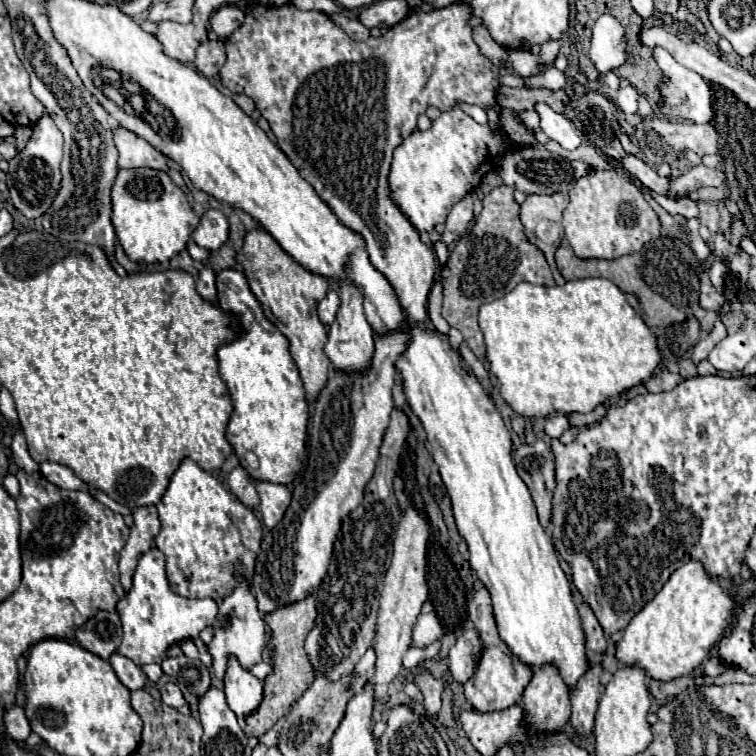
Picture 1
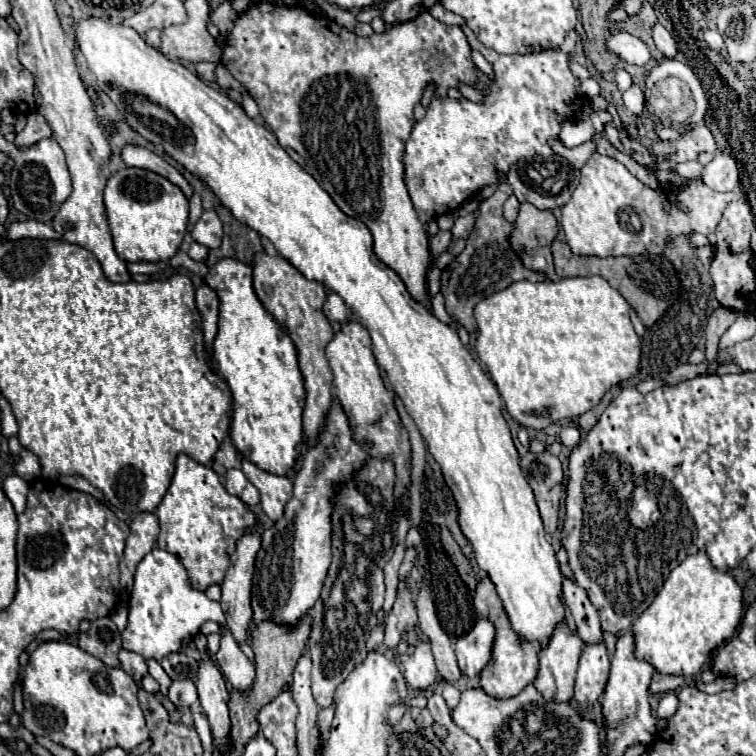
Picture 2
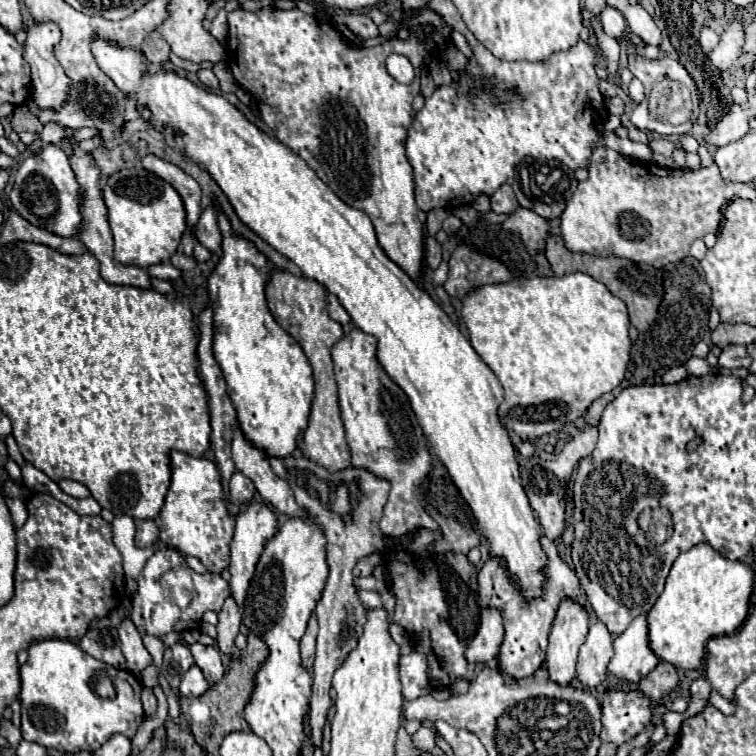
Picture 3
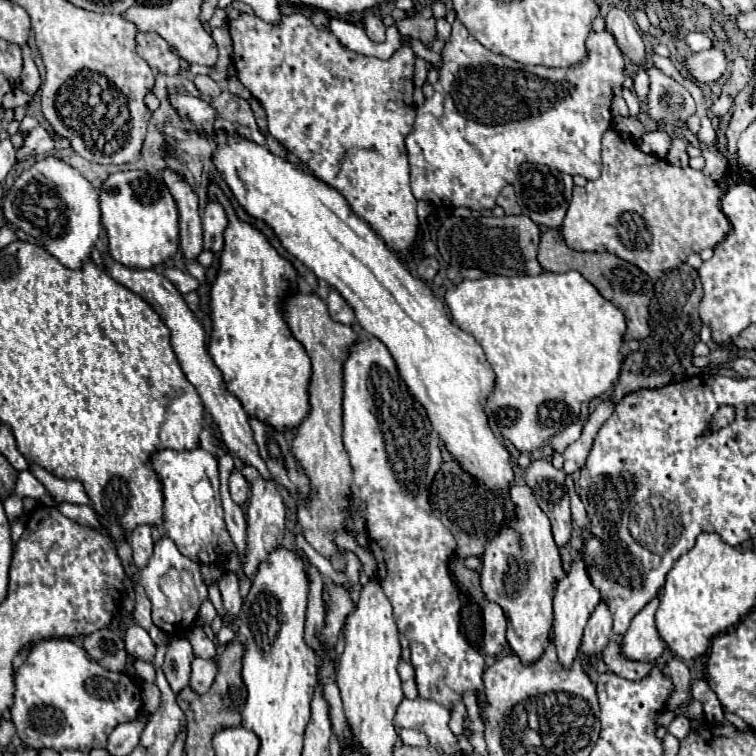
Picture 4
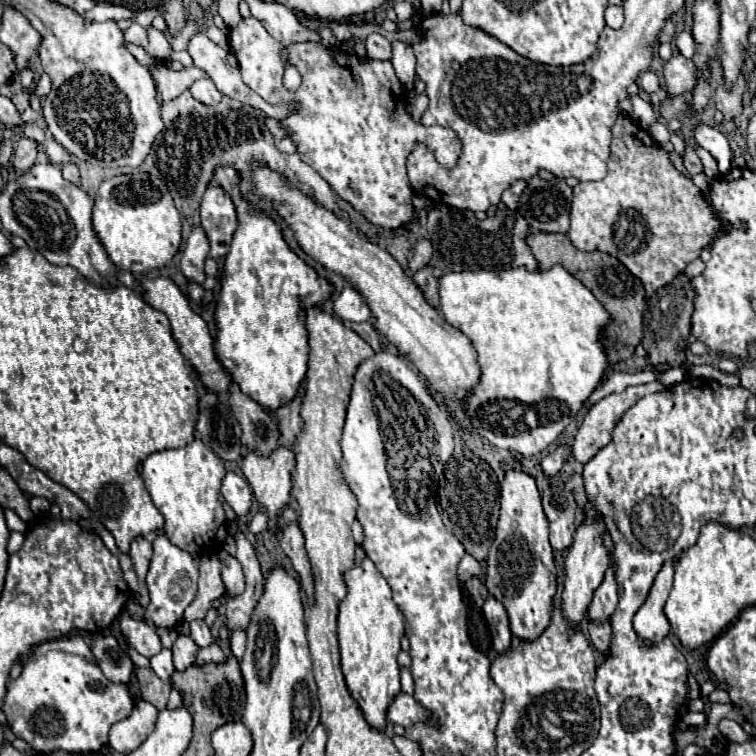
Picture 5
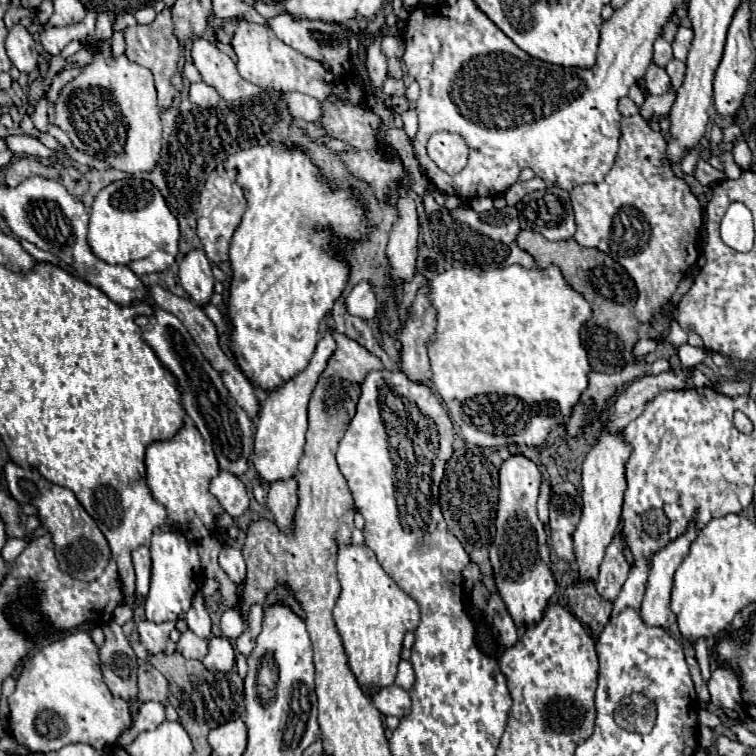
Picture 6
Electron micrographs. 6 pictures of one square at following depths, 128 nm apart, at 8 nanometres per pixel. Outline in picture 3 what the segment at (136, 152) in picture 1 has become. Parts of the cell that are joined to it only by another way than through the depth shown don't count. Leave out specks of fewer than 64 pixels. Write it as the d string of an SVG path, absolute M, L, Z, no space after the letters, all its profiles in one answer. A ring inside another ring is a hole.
M152 154L142 160L142 166L146 170L154 172L156 176L160 176L164 182L168 182L180 194L180 198L184 202L184 208L186 208L186 226L188 226L188 232L194 232L198 216L202 212L198 182L192 176L188 176L182 168L178 168L178 166L166 162L162 158L156 158Z

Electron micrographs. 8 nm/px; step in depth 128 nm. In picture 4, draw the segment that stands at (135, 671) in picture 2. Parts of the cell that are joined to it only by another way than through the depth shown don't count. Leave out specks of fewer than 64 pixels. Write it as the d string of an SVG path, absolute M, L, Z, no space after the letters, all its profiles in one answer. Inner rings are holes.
M132 624L126 630L124 644L126 644L128 654L134 656L134 658L140 658L140 660L148 660L150 662L154 658L154 654L156 654L156 644L148 636L148 632L142 626L138 626L138 624Z

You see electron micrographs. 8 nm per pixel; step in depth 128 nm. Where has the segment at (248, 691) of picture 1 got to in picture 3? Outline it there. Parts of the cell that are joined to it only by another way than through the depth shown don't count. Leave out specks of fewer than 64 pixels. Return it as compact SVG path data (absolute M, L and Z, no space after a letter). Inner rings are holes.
M228 596L224 600L224 606L222 610L218 612L218 648L222 652L226 652L228 656L238 656L240 650L234 648L234 638L238 634L238 628L240 628L240 622L242 622L242 614L240 614L240 608L238 604L234 602L232 596Z

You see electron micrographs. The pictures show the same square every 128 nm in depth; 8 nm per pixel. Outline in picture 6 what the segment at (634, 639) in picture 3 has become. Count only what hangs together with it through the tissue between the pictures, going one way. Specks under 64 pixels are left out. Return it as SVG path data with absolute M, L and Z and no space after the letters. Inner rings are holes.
M694 522L686 528L682 536L672 540L668 546L660 548L652 560L650 560L650 578L646 596L642 602L642 620L648 626L660 626L670 628L670 624L676 622L674 612L670 610L670 590L672 590L672 578L680 562L688 556L690 544L696 538Z

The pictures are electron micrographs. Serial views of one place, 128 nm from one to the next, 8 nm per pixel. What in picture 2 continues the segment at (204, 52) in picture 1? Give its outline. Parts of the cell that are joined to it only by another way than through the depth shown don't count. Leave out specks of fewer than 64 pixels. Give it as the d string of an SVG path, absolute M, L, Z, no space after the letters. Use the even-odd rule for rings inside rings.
M198 62L198 64L196 64L198 76L200 76L202 80L206 80L206 82L216 82L214 70L216 70L216 64L212 64L212 62Z

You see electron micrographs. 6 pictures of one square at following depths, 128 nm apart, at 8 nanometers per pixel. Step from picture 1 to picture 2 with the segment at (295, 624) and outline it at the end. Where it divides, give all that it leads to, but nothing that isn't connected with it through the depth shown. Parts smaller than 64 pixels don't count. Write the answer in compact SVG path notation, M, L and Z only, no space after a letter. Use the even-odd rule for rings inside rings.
M308 616L304 620L300 620L300 624L296 626L278 626L272 622L260 622L252 628L250 638L252 638L252 648L256 654L254 666L256 666L256 680L252 684L250 690L240 692L240 690L230 690L230 746L236 744L246 744L256 732L258 732L258 724L256 724L256 712L268 704L270 700L274 700L282 690L290 690L292 684L292 668L296 666L296 660L302 656L306 640L310 634L310 620Z

